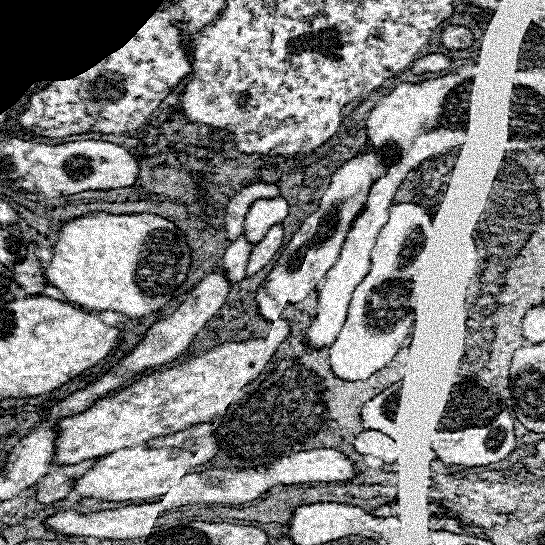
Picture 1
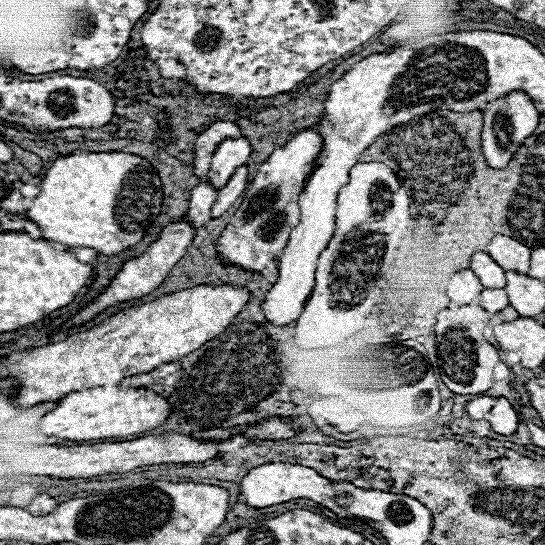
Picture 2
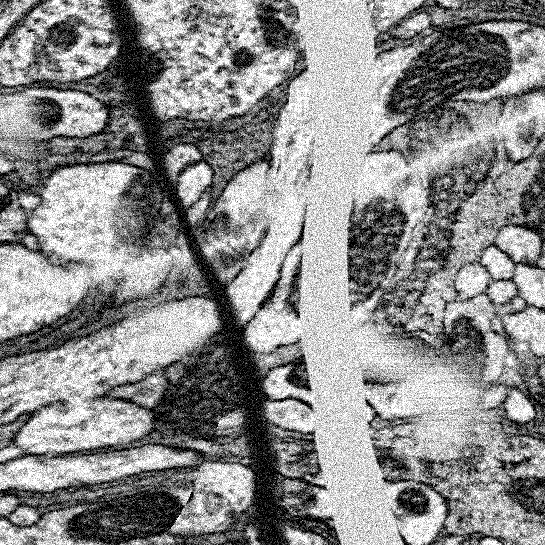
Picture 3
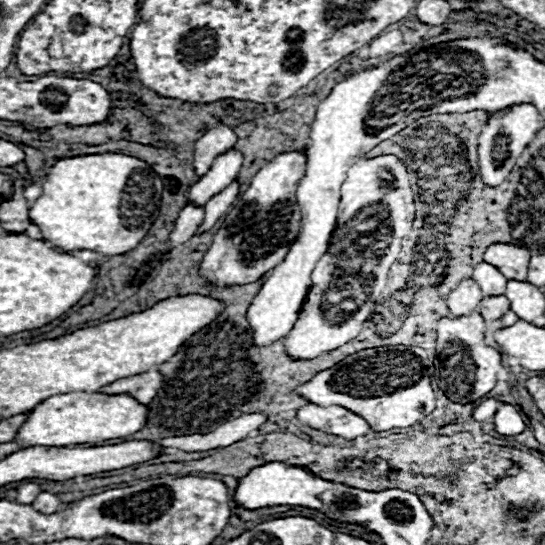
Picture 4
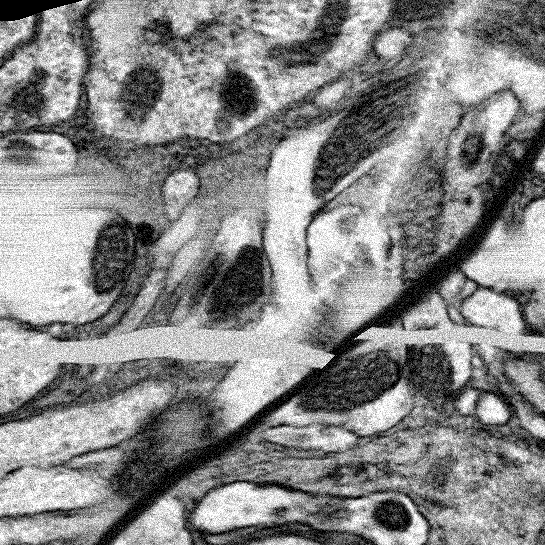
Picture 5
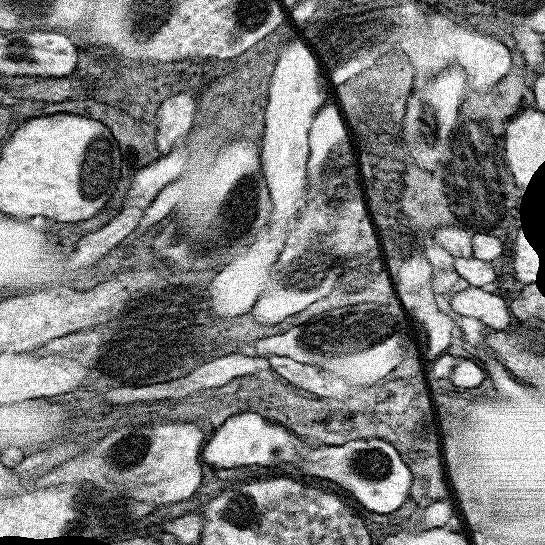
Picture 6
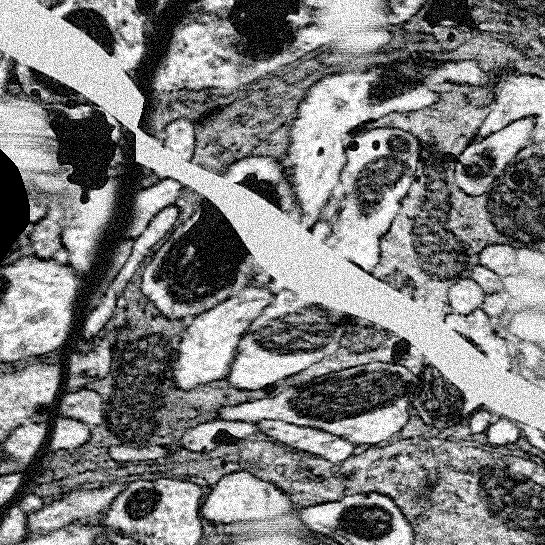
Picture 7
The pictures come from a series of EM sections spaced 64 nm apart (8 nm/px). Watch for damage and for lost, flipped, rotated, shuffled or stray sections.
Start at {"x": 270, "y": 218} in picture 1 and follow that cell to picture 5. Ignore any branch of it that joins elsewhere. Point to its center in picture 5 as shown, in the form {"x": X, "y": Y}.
{"x": 189, "y": 225}

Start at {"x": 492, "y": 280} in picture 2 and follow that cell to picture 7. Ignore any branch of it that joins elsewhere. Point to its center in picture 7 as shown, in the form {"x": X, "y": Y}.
{"x": 489, "y": 281}

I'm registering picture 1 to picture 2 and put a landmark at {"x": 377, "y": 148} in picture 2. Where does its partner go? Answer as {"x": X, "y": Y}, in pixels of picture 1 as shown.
{"x": 414, "y": 184}

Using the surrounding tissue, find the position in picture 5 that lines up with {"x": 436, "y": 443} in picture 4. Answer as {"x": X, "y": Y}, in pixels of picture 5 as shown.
{"x": 421, "y": 442}

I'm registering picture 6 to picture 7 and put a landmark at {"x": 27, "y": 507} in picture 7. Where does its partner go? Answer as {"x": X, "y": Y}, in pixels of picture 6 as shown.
{"x": 5, "y": 458}

